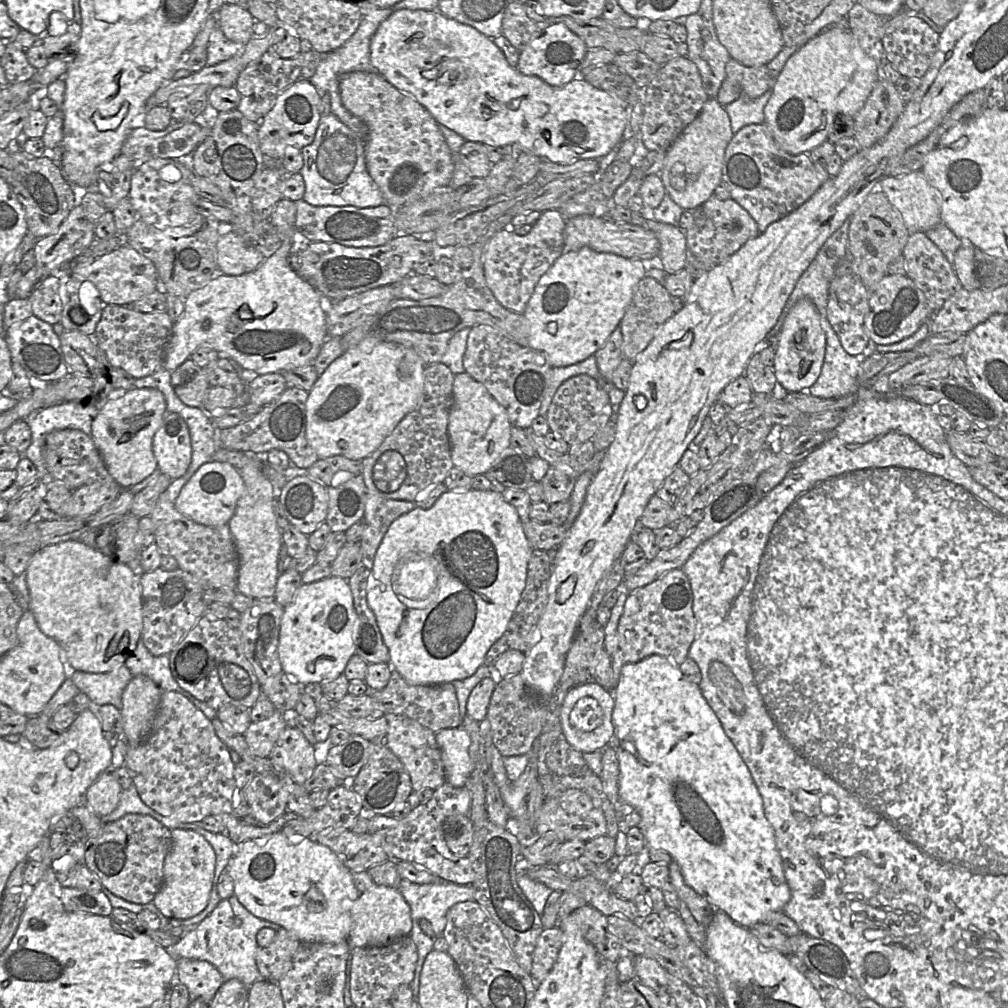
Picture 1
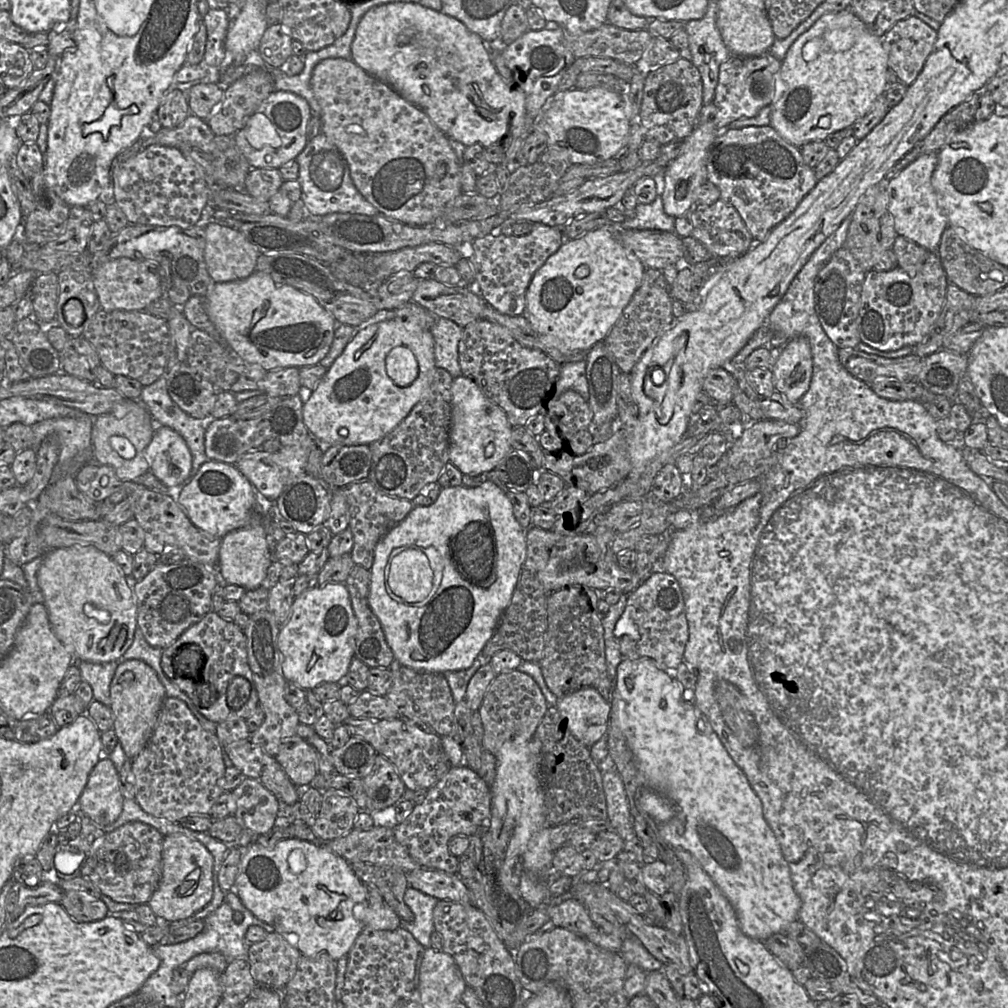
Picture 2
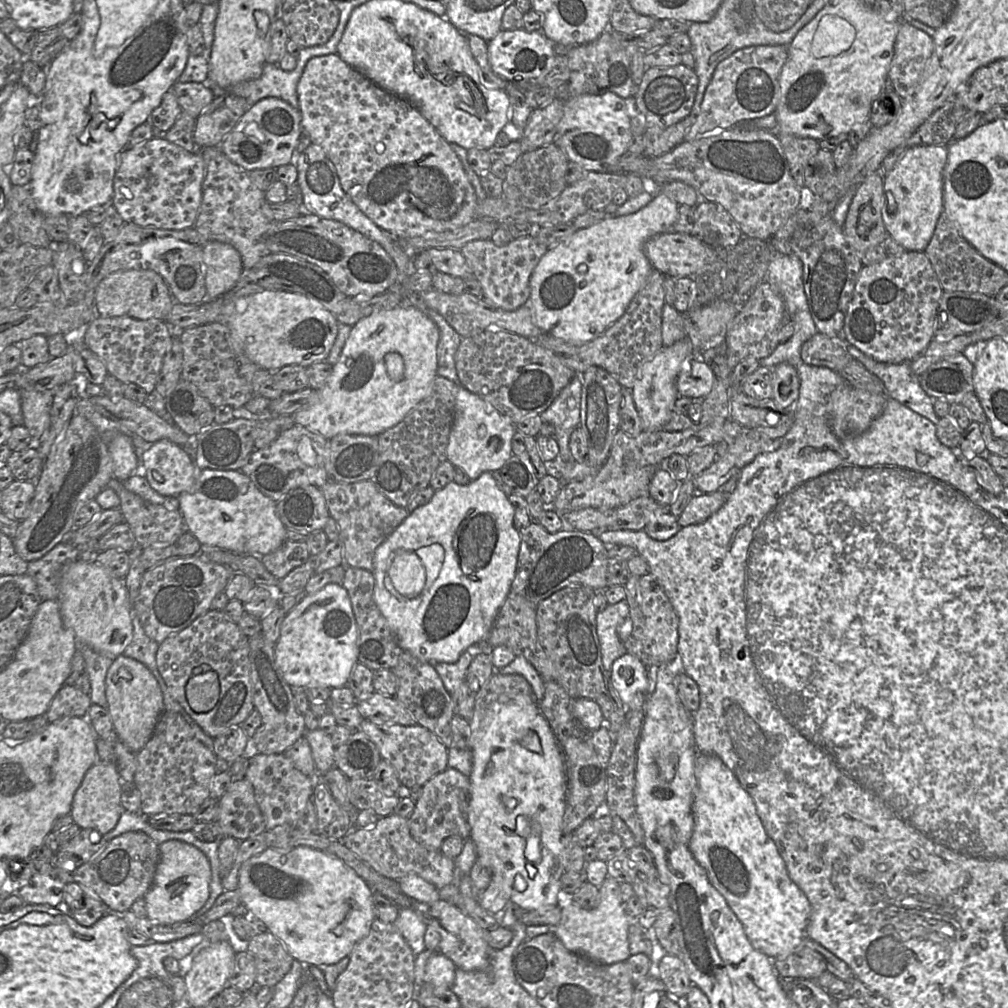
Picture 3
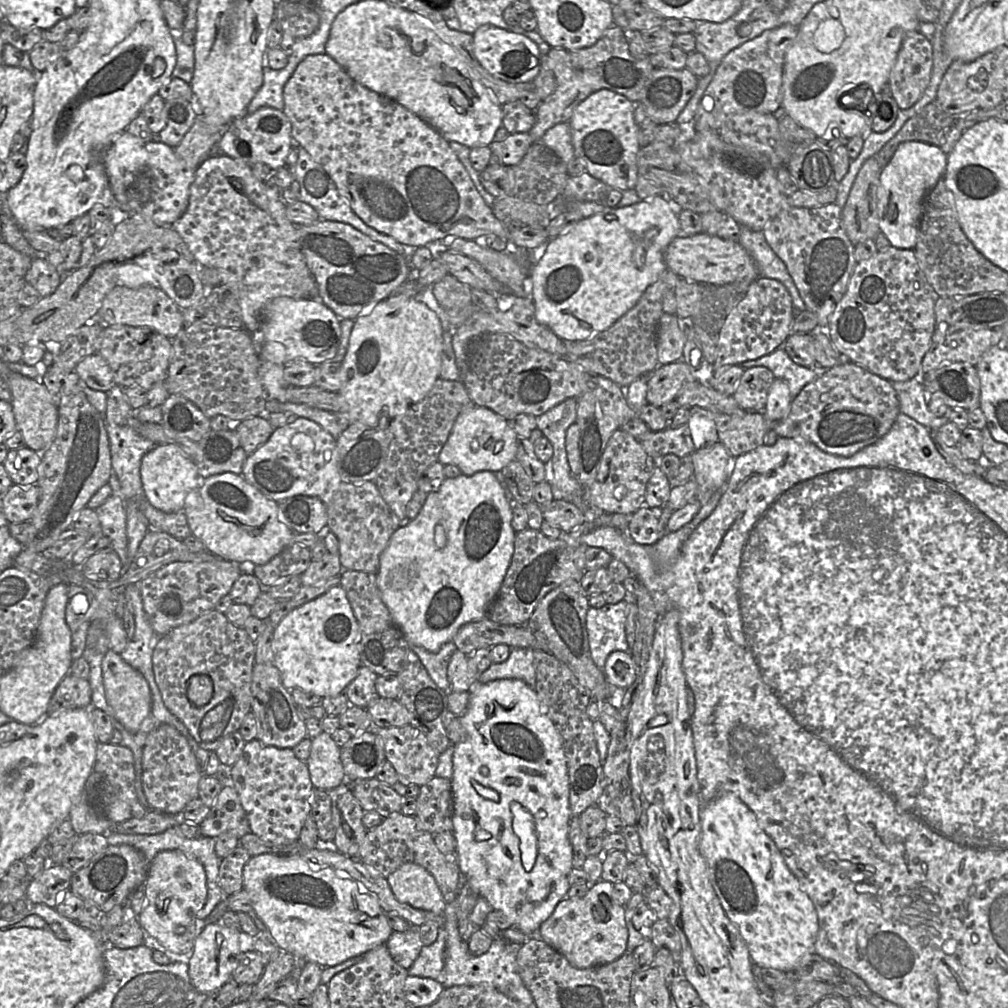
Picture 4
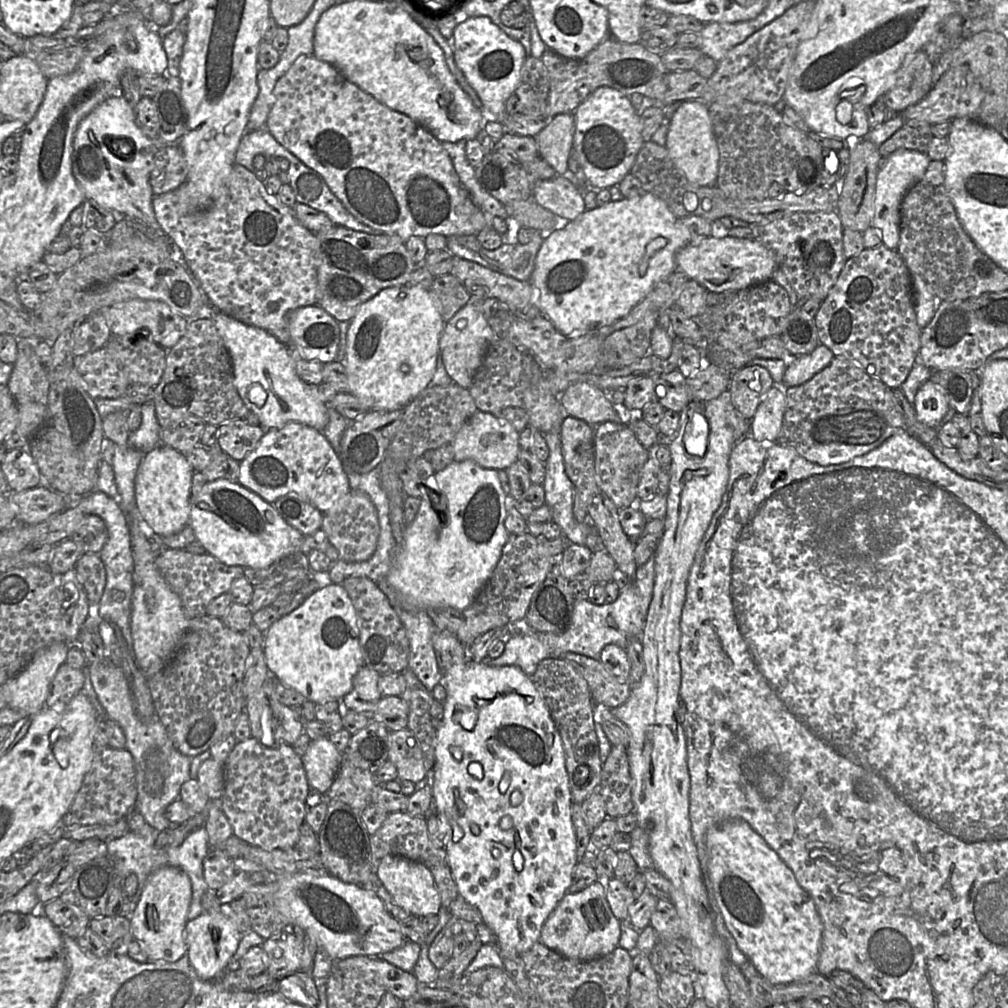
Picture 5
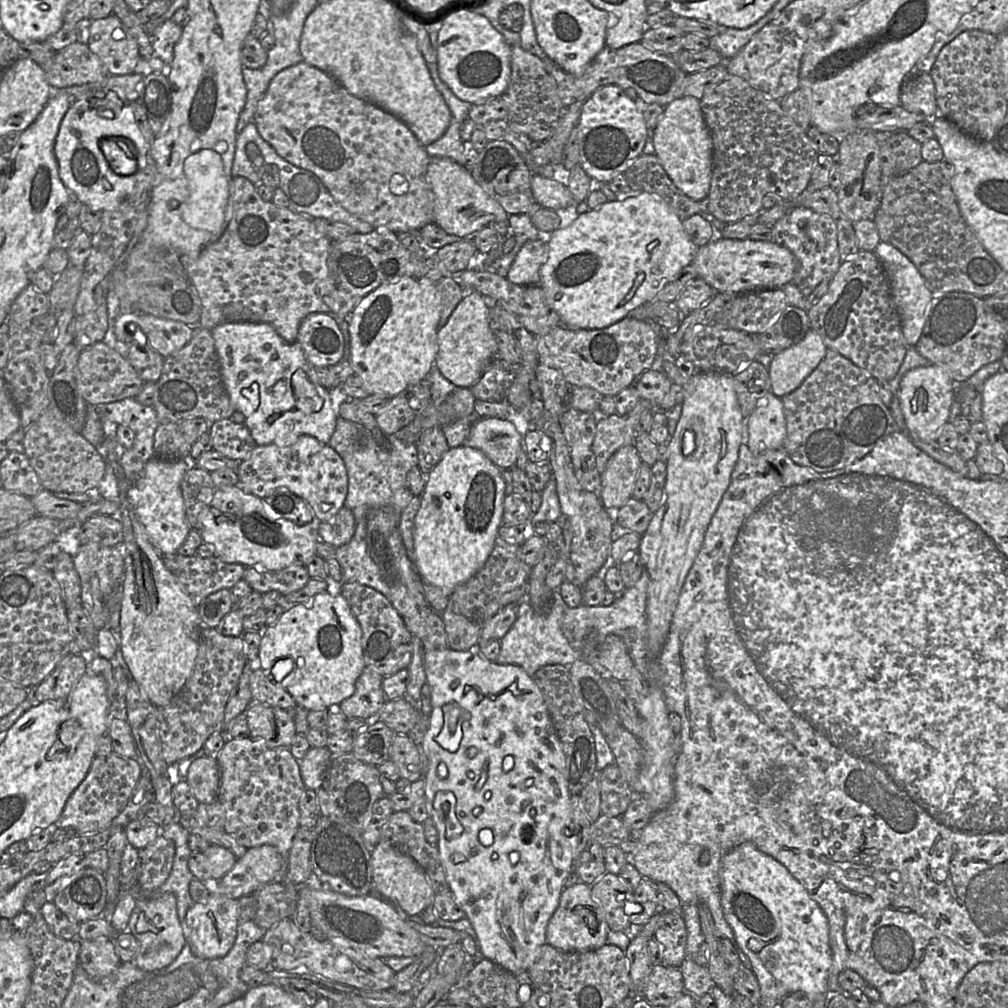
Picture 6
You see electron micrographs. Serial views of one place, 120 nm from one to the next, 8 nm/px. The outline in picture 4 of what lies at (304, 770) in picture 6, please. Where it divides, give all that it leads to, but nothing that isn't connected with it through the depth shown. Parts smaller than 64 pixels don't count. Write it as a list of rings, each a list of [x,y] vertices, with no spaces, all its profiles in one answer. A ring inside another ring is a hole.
[[[323,731],[311,739],[306,764],[314,788],[329,791],[347,781],[340,751],[331,735]]]

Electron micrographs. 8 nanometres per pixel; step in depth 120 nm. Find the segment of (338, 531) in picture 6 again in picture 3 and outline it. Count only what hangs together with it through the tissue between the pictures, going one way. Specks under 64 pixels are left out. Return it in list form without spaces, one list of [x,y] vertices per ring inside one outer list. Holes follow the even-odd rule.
[[[328,480],[320,487],[329,515],[339,528],[339,539],[344,545],[345,566],[373,570],[373,557],[377,547],[398,527],[409,512],[398,507],[383,495],[371,480],[339,483]]]

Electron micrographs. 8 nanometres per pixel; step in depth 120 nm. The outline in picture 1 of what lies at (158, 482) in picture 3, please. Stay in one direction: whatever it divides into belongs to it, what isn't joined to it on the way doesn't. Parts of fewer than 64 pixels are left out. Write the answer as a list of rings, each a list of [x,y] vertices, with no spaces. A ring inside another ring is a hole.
[[[166,411],[152,443],[157,467],[172,480],[185,474],[192,458],[190,432],[177,413]]]

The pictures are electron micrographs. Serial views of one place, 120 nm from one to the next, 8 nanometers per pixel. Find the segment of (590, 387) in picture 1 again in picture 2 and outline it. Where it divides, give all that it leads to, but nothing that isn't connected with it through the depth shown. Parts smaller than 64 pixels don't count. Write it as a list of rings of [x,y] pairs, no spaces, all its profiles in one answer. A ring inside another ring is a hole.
[[[565,391],[544,416],[545,431],[568,445],[576,434],[589,429],[592,417],[588,401],[575,391]]]

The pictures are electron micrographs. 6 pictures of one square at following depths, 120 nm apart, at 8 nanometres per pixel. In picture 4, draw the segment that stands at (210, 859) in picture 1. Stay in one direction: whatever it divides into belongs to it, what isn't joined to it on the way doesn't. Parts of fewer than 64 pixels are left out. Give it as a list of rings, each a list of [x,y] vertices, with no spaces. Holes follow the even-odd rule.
[[[180,850],[161,851],[150,862],[142,889],[145,906],[137,920],[146,936],[156,939],[170,953],[185,954],[192,951],[195,938],[205,926],[204,920],[196,919],[207,899],[203,865]]]

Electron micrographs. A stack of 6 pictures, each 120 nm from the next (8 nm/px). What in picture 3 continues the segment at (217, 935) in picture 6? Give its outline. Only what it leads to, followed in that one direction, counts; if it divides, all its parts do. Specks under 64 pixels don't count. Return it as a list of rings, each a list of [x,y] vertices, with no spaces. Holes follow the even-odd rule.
[[[226,940],[211,943],[193,959],[190,971],[184,976],[192,1007],[201,1007],[215,998],[228,985],[234,967],[235,951]]]

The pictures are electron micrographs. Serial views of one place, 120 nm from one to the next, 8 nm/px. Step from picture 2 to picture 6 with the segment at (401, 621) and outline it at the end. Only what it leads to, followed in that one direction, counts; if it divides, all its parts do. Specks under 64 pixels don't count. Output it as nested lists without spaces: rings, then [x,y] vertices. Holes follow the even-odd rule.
[[[467,445],[450,448],[429,472],[420,508],[414,520],[415,569],[423,583],[439,587],[447,595],[468,581],[485,564],[491,554],[499,527],[502,525],[505,482],[501,469],[480,450]]]

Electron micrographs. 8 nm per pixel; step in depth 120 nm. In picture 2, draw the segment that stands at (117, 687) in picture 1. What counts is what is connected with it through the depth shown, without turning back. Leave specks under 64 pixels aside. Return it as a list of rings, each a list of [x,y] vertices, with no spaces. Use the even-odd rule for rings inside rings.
[[[77,661],[81,679],[91,686],[95,701],[110,706],[110,684],[118,663],[119,661],[107,663]]]

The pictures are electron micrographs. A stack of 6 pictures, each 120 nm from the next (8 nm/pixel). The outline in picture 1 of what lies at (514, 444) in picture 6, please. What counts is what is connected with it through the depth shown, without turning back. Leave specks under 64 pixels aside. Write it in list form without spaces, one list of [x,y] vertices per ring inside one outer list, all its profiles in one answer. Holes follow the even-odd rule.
[[[465,371],[454,375],[448,435],[454,467],[474,477],[487,473],[510,447],[511,423],[505,408]]]

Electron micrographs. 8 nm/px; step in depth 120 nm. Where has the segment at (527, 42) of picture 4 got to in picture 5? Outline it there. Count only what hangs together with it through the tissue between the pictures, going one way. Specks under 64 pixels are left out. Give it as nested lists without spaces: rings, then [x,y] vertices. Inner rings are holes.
[[[487,16],[468,17],[454,28],[450,47],[457,67],[475,90],[484,108],[504,124],[505,102],[521,80],[521,67],[527,57],[524,47],[510,38]]]

